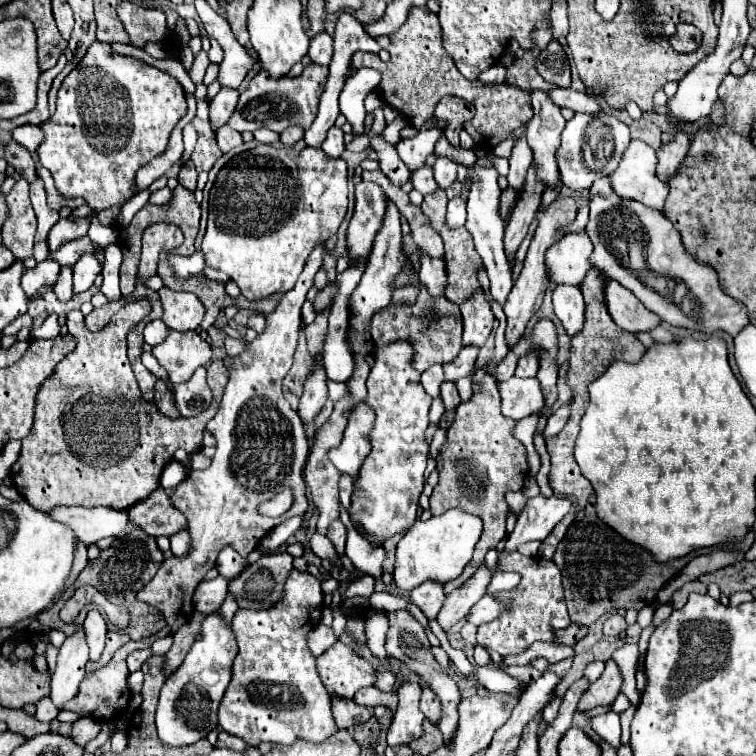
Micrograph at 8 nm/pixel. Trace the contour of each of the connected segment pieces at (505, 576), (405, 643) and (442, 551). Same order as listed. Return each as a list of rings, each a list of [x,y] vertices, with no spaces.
[[[497,572],[492,577],[486,593],[492,594],[494,590],[511,590],[518,585],[519,580],[518,573]]]
[[[399,609],[399,611],[391,611],[387,615],[389,619],[389,631],[387,631],[387,641],[385,641],[385,649],[391,657],[403,661],[409,669],[413,669],[415,673],[419,673],[429,685],[431,689],[439,695],[441,699],[441,705],[443,705],[443,719],[439,721],[439,731],[443,733],[445,741],[449,741],[455,733],[455,727],[457,727],[457,703],[461,701],[459,697],[459,689],[457,689],[457,683],[449,677],[447,671],[443,671],[439,667],[439,663],[433,659],[431,655],[431,645],[427,641],[427,635],[425,635],[425,627],[405,609]]]
[[[449,509],[443,515],[431,517],[429,521],[415,521],[411,529],[405,531],[403,539],[397,545],[397,563],[393,579],[401,591],[409,591],[413,585],[421,585],[425,581],[441,581],[459,577],[463,567],[471,561],[473,547],[481,535],[481,519],[465,513],[461,509]]]

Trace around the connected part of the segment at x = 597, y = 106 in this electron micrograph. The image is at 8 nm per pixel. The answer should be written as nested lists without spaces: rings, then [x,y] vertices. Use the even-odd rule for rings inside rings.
[[[571,87],[569,89],[555,89],[549,93],[551,99],[559,105],[559,107],[567,107],[575,113],[599,113],[603,111],[603,105],[599,99],[595,97],[589,97],[587,93],[579,93],[579,91],[573,91]]]

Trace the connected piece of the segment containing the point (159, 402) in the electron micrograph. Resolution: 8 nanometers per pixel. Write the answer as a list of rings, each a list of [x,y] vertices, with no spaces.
[[[163,381],[155,383],[155,395],[153,395],[151,403],[161,411],[161,415],[167,415],[171,419],[179,417],[179,411],[173,405],[173,395],[167,391],[167,385]]]

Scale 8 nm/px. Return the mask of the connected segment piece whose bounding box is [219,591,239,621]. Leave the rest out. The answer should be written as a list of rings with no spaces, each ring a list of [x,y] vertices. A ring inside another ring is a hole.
[[[229,591],[227,593],[227,599],[223,601],[223,605],[221,605],[221,615],[227,619],[227,621],[231,621],[233,619],[233,615],[235,615],[235,611],[237,611],[239,607],[237,607],[237,601],[235,601],[235,595]]]

